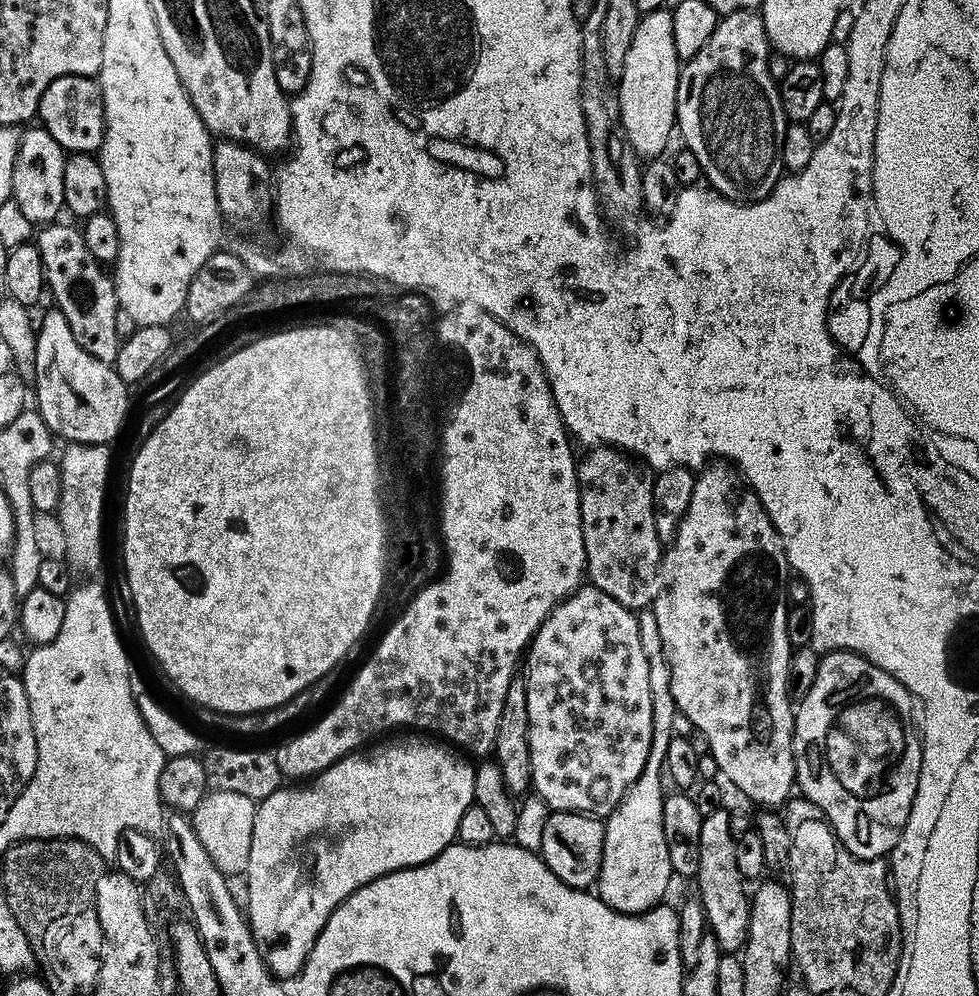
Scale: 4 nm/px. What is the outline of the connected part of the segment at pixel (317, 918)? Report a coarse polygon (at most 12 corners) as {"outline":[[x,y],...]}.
{"outline":[[436,738],[256,805],[246,919],[295,977],[330,914],[434,859],[476,770]]}

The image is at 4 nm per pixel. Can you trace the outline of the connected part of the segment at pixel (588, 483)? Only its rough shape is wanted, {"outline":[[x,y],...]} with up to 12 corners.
{"outline":[[639,459],[576,465],[586,576],[622,606],[658,594],[662,541]]}

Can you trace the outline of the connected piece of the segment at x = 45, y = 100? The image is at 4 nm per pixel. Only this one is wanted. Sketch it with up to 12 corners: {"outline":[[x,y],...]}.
{"outline":[[90,76],[55,78],[38,120],[65,153],[99,153],[104,102]]}

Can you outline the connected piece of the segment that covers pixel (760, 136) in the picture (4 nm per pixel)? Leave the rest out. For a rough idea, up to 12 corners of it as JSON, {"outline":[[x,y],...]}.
{"outline":[[759,11],[683,61],[675,127],[728,199],[785,175]]}

